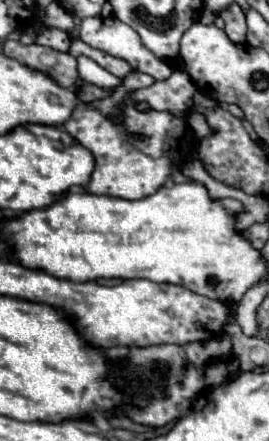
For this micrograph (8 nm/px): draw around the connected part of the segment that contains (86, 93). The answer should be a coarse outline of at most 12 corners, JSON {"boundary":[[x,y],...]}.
{"boundary":[[79,80],[79,98],[83,102],[101,100],[111,90],[97,88]]}

